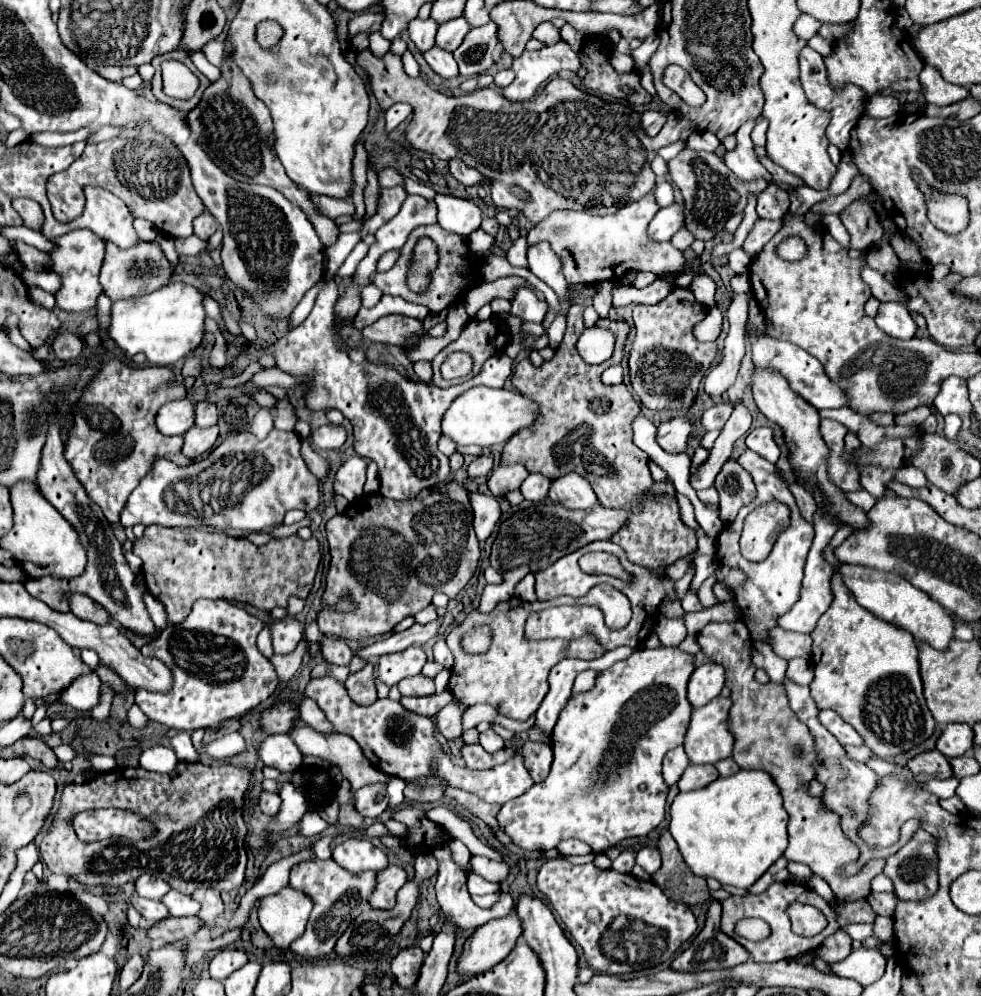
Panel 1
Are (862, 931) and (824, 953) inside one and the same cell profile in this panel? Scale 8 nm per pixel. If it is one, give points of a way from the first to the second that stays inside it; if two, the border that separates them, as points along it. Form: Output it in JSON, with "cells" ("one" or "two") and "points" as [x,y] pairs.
{"cells":"two","points":[[839,928],[840,930],[842,930],[842,932],[846,932],[846,934],[848,934],[848,936],[850,936],[850,938],[852,938],[853,941]]}

